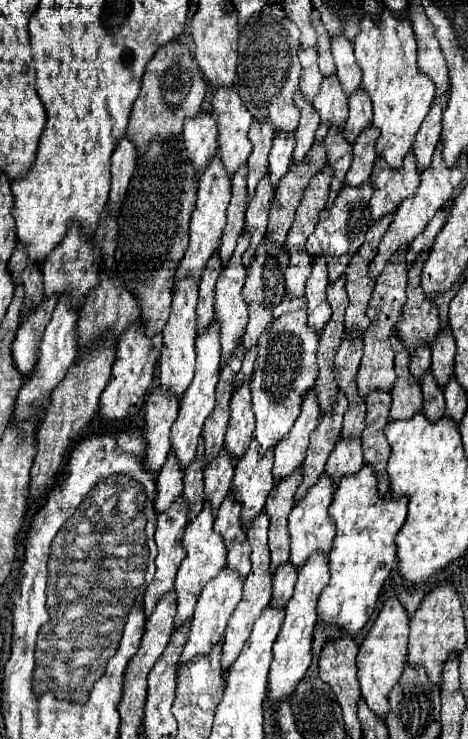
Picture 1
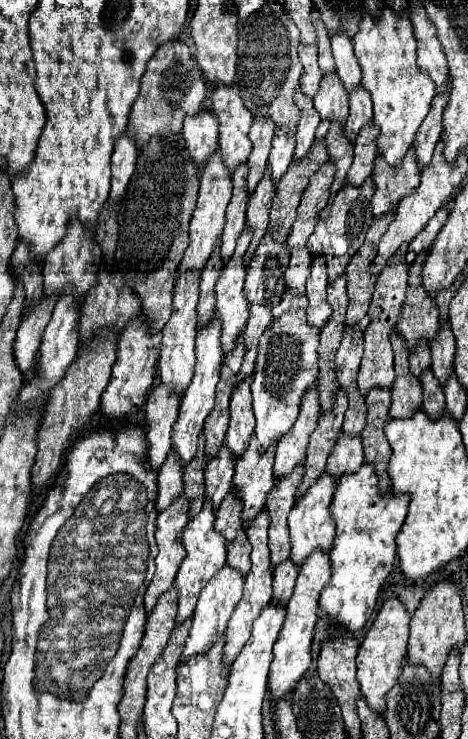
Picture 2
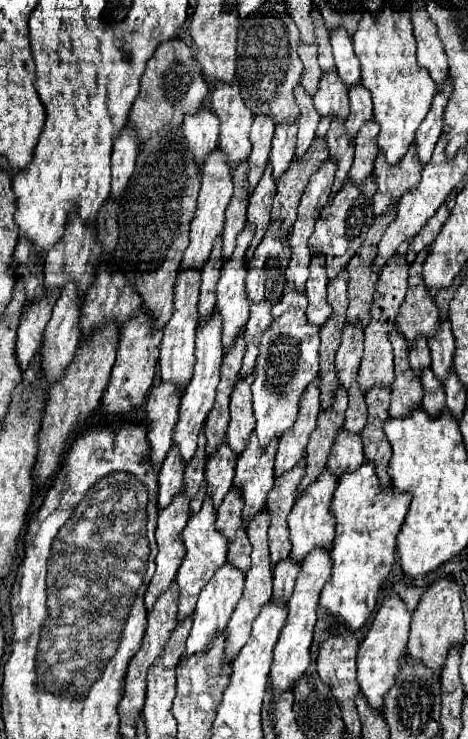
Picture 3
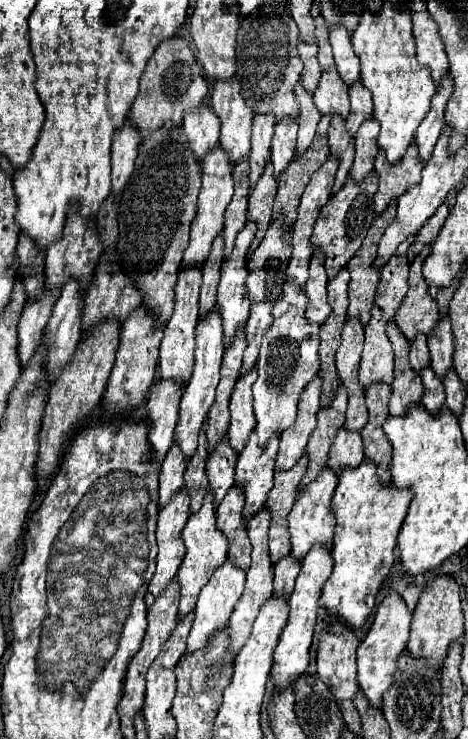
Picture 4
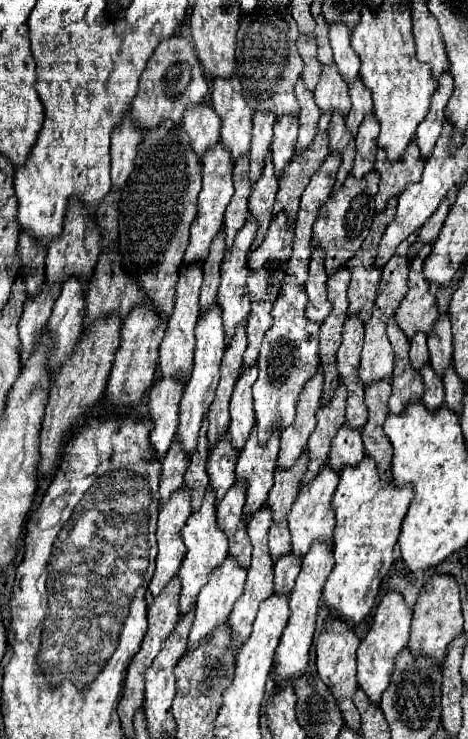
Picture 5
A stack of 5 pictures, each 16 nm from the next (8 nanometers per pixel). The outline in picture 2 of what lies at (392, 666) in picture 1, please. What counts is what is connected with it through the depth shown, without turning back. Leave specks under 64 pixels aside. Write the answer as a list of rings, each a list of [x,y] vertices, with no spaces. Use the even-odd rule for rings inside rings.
[[[390,598],[382,604],[372,628],[368,630],[364,642],[360,644],[358,650],[358,682],[360,682],[360,690],[362,696],[366,698],[368,706],[378,714],[384,716],[386,714],[386,694],[390,692],[390,688],[398,682],[404,660],[408,656],[408,624],[410,624],[410,616],[404,608],[404,604],[398,598]]]

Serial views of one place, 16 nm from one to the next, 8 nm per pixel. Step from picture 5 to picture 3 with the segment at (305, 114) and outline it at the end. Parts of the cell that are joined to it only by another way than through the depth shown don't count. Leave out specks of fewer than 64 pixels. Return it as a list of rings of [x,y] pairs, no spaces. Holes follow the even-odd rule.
[[[298,86],[294,92],[296,104],[300,108],[300,120],[298,120],[298,144],[296,144],[296,158],[302,158],[306,154],[306,148],[312,144],[314,140],[314,132],[316,126],[320,122],[320,114],[316,112],[312,98]]]

